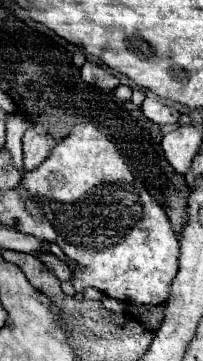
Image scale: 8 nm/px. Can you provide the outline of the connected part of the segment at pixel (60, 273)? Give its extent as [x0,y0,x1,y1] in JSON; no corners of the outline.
[38,252,72,280]

